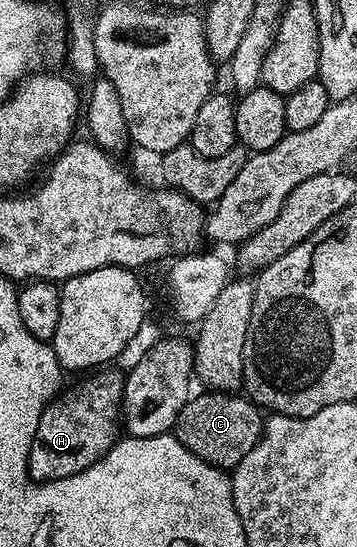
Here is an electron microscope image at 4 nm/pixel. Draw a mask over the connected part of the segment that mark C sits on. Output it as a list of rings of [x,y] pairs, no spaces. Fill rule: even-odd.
[[[203,390],[192,395],[185,406],[181,406],[181,414],[177,414],[177,422],[173,435],[197,458],[215,468],[234,470],[239,465],[241,458],[257,446],[263,436],[265,423],[264,413],[258,404],[247,399],[243,394],[229,392],[216,392]]]

